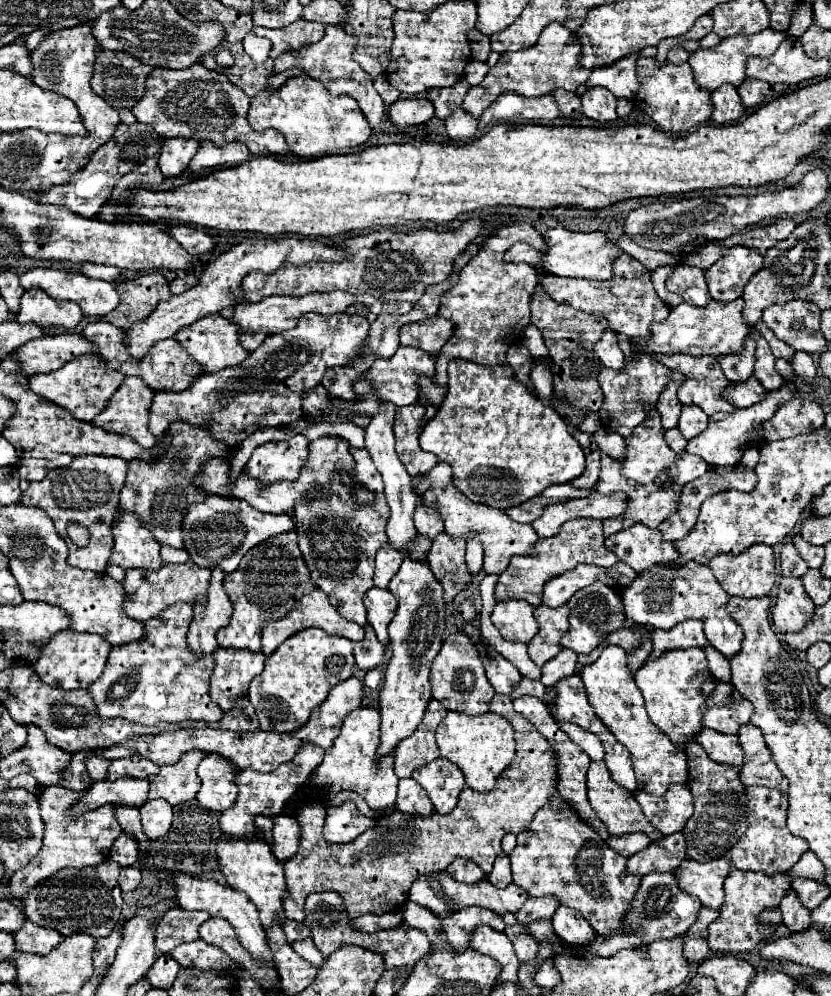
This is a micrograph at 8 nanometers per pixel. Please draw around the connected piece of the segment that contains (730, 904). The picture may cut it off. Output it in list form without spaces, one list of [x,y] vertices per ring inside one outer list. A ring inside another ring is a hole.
[[[733,870],[725,878],[725,902],[719,910],[719,918],[709,924],[709,948],[715,954],[737,954],[737,952],[749,952],[757,948],[761,942],[765,942],[775,928],[765,928],[757,924],[757,914],[763,908],[777,906],[779,900],[787,894],[791,888],[789,880],[783,874],[767,876],[763,872],[745,872],[745,870]]]

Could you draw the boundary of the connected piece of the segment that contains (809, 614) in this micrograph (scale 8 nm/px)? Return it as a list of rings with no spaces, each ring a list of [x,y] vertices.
[[[781,578],[777,600],[771,608],[773,612],[773,624],[779,632],[799,632],[809,618],[813,618],[815,604],[809,600],[801,580],[797,578]]]

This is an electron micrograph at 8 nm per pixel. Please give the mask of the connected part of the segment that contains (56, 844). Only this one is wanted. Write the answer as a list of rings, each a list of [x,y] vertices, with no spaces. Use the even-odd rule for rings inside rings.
[[[45,786],[39,794],[39,808],[41,818],[45,822],[45,836],[43,836],[43,848],[41,852],[19,872],[15,872],[7,886],[11,886],[11,900],[23,900],[25,892],[29,888],[35,888],[41,880],[57,874],[63,868],[85,868],[85,866],[97,866],[103,860],[109,858],[109,848],[113,840],[121,834],[121,824],[117,824],[115,812],[117,808],[111,804],[99,806],[97,810],[89,810],[77,816],[73,812],[73,806],[89,792],[89,788],[81,792],[71,792],[67,788],[57,786]]]

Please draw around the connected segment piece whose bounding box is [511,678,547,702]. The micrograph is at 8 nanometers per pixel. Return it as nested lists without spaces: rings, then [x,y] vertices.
[[[523,678],[523,680],[519,682],[519,686],[513,690],[511,698],[517,698],[517,692],[529,694],[529,696],[537,696],[541,702],[545,702],[545,696],[547,696],[547,686],[545,686],[545,684],[541,684],[541,682],[533,682],[533,680]]]

